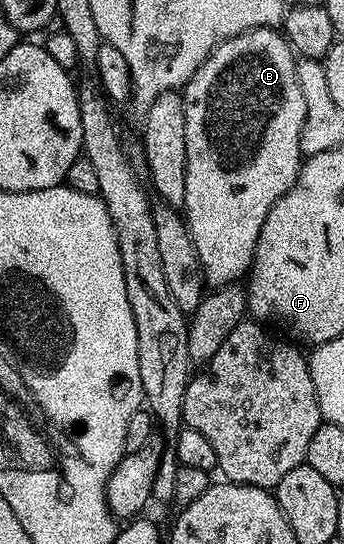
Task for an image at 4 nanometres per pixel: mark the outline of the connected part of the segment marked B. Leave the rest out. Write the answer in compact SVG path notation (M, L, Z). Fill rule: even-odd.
M259 26L218 44L214 52L210 52L208 59L198 68L198 72L194 72L192 79L185 82L182 87L186 108L186 200L182 207L182 214L187 221L190 236L194 240L194 248L198 248L198 260L202 264L204 280L209 287L219 288L239 283L251 271L258 236L262 232L262 224L270 208L290 187L296 185L296 179L300 176L302 165L300 133L302 124L306 120L306 100L302 100L302 88L298 84L297 61L297 55L291 44L279 29Z

